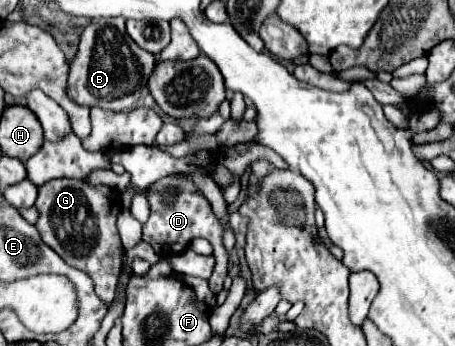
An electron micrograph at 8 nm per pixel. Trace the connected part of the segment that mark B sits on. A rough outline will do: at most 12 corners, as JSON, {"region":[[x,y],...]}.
{"region":[[123,18],[93,20],[67,94],[87,108],[131,110],[155,56]]}

